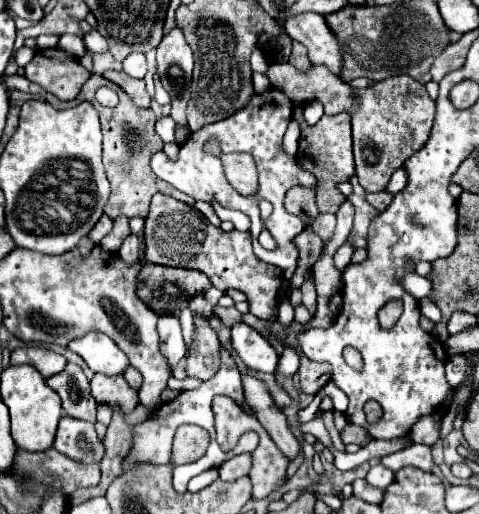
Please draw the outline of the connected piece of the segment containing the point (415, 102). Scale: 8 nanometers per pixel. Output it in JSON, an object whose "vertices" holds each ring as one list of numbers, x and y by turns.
{"vertices":[[274,63,268,67,266,75,272,85,286,89,294,103,318,100,324,103,326,115,348,113,352,117,356,177,368,193,382,191,394,169,400,169,402,161,410,157,410,153,416,153,430,135,434,101,426,87,412,77,388,77,386,81,372,83,366,89,354,89,336,77,326,65,310,65,306,71,298,71,290,63]]}

